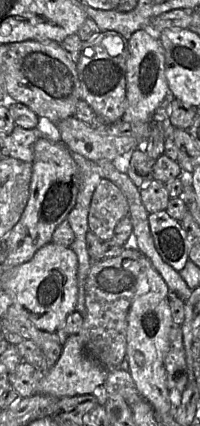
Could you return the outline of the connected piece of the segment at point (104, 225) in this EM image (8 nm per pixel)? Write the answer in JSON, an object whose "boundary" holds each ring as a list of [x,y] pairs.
{"boundary":[[[109,179],[97,186],[88,215],[89,230],[101,241],[113,238],[118,222],[129,215],[129,203],[123,191]]]}

